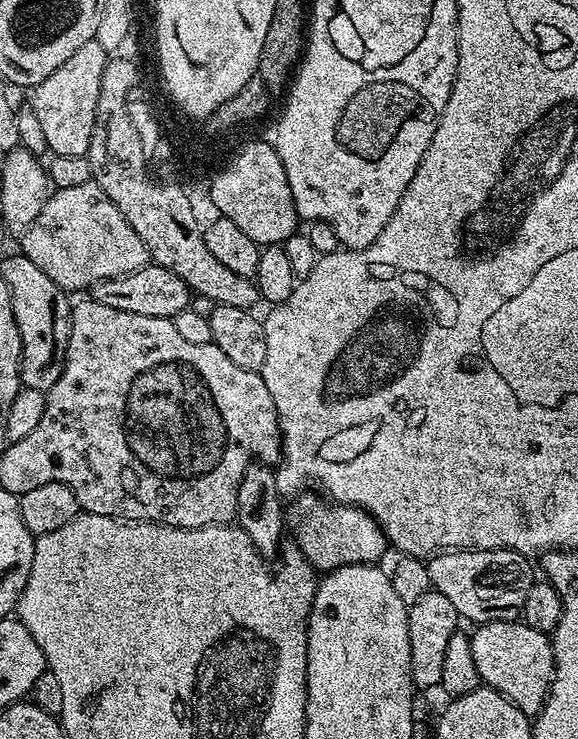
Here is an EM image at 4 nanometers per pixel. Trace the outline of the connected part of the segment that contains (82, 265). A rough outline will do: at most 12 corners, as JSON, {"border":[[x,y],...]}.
{"border":[[94,182],[53,191],[22,255],[65,290],[150,260]]}

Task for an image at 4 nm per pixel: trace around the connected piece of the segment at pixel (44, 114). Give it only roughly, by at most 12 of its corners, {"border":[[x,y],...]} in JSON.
{"border":[[94,39],[31,89],[48,152],[88,155],[110,54]]}

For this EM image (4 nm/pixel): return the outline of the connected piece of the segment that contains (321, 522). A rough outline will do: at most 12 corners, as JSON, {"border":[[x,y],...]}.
{"border":[[312,492],[287,505],[291,539],[313,569],[376,564],[380,523]]}

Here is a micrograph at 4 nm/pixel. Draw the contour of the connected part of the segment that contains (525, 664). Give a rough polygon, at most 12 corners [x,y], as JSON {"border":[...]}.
{"border":[[519,619],[479,625],[481,685],[529,718],[556,672],[549,633]]}

